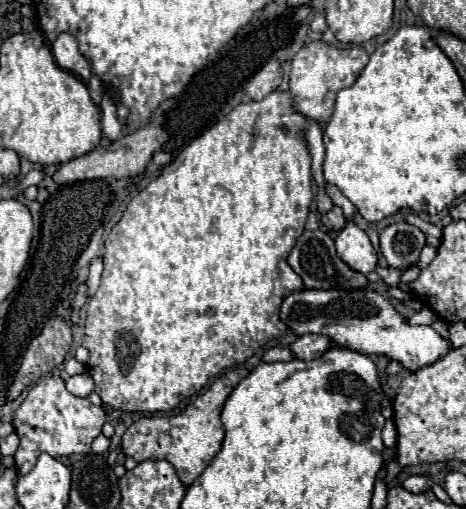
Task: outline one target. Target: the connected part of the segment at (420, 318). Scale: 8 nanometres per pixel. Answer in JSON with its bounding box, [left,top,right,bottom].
[409,306,437,324]

